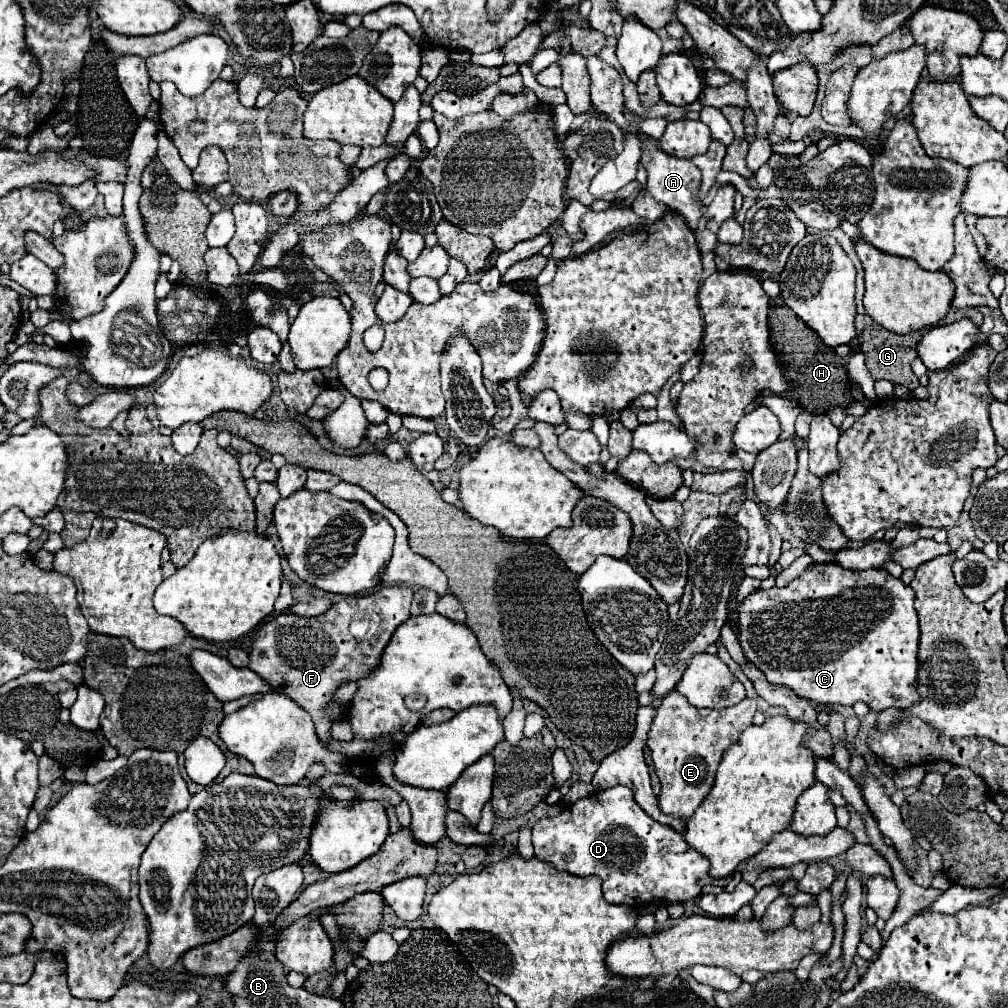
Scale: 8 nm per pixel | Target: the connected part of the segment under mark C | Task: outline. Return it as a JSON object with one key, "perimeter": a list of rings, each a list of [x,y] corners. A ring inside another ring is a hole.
{"perimeter":[[[814,563],[798,579],[794,579],[790,585],[786,585],[782,589],[780,587],[772,587],[766,591],[758,589],[738,605],[738,643],[742,645],[744,657],[750,663],[754,663],[760,671],[764,671],[768,681],[772,681],[776,685],[786,685],[792,691],[796,691],[796,695],[810,699],[818,705],[854,705],[858,701],[864,701],[872,711],[882,711],[886,707],[898,707],[898,709],[910,707],[912,701],[918,699],[918,693],[916,693],[918,637],[920,637],[920,629],[918,629],[918,617],[914,611],[914,591],[910,585],[904,585],[902,579],[892,577],[886,569],[856,571],[856,569],[846,569],[838,563]],[[798,639],[800,639],[798,645],[802,645],[802,649],[798,653],[792,653],[790,643],[794,643]]]}

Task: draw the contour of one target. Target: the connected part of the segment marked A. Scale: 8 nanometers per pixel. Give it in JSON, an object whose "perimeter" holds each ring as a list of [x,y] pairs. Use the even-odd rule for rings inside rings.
{"perimeter":[[[650,139],[646,149],[642,151],[642,163],[644,163],[646,171],[648,171],[648,187],[646,187],[646,191],[658,203],[664,203],[674,213],[682,215],[690,229],[696,229],[698,219],[702,217],[702,205],[698,201],[698,197],[700,197],[700,179],[702,179],[700,169],[694,167],[688,159],[678,159],[678,157],[666,155],[664,151],[660,151],[656,147],[654,139]]]}

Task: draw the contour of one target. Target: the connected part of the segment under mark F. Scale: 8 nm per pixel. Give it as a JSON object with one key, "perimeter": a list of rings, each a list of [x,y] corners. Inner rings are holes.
{"perimeter":[[[384,587],[372,595],[348,595],[316,617],[300,617],[294,613],[276,615],[258,629],[248,669],[258,673],[274,691],[300,703],[310,713],[318,737],[330,739],[328,729],[332,723],[322,715],[322,707],[332,701],[332,693],[340,683],[356,681],[378,665],[392,633],[410,617],[412,593],[410,587]],[[358,615],[360,621],[366,621],[366,635],[360,639],[350,633],[350,623]]]}

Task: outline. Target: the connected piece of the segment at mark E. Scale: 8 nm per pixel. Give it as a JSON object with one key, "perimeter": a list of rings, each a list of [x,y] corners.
{"perimeter":[[[676,689],[670,691],[656,711],[652,729],[648,733],[648,747],[652,753],[654,769],[660,779],[662,791],[658,795],[658,807],[664,815],[686,821],[694,809],[708,795],[722,753],[738,741],[740,733],[752,725],[756,713],[754,699],[744,699],[740,705],[728,709],[698,709],[684,699]]]}

